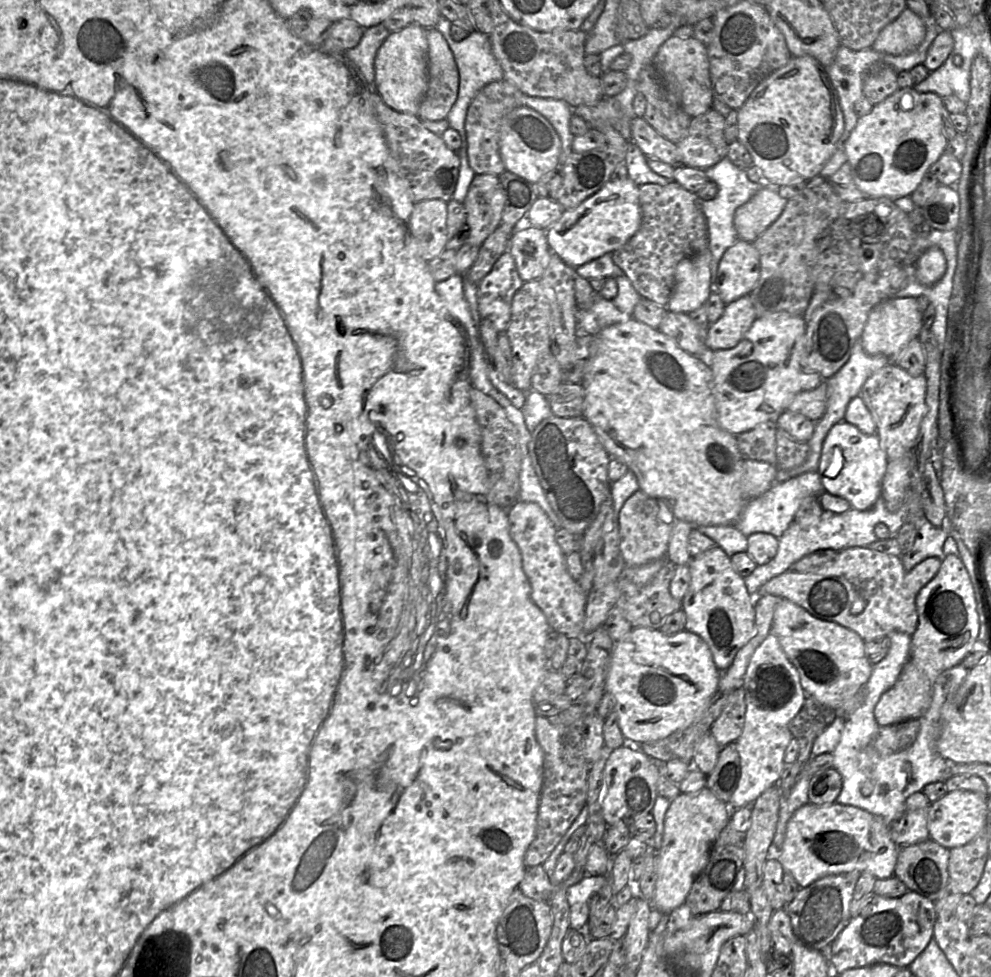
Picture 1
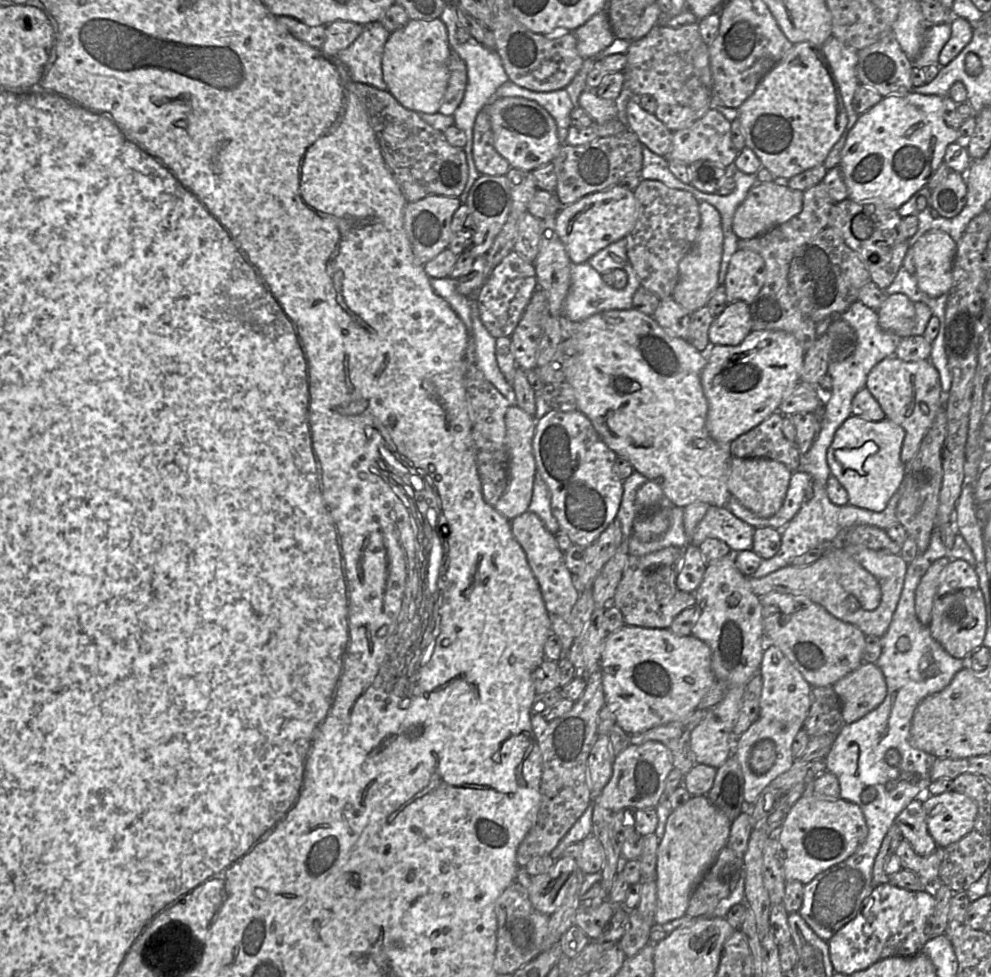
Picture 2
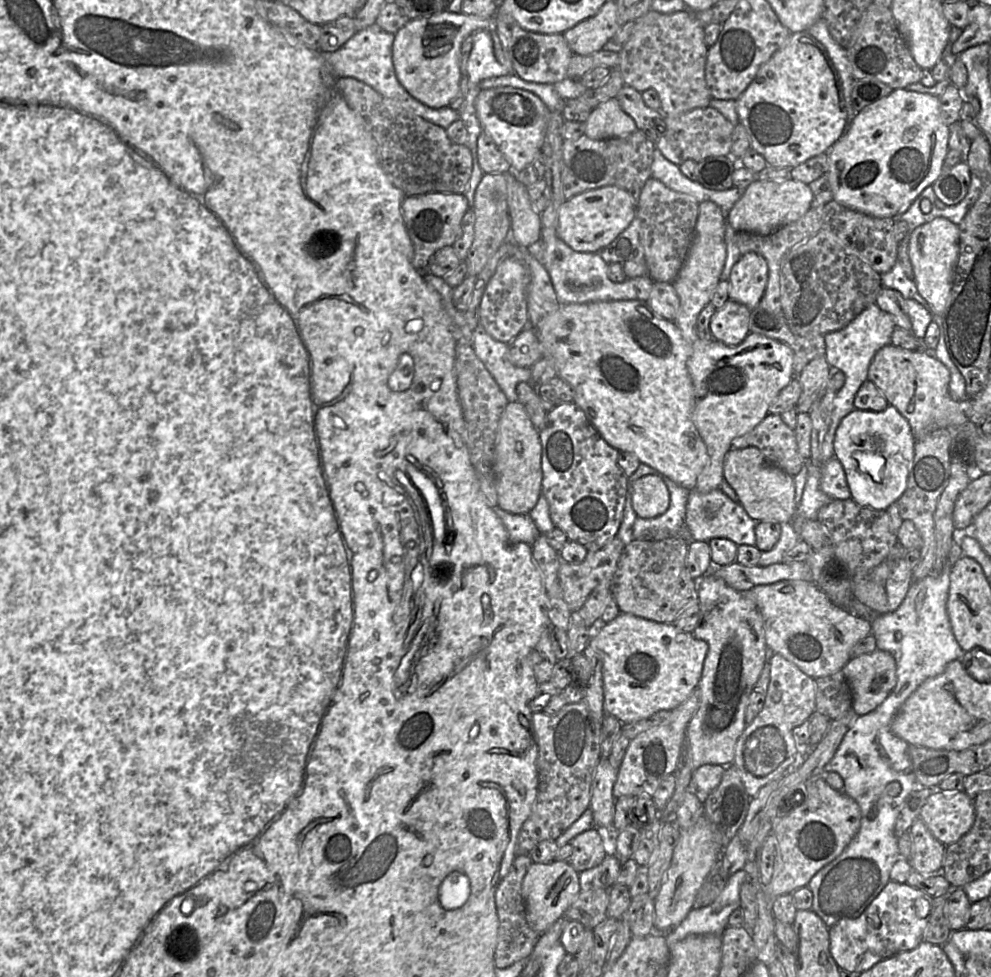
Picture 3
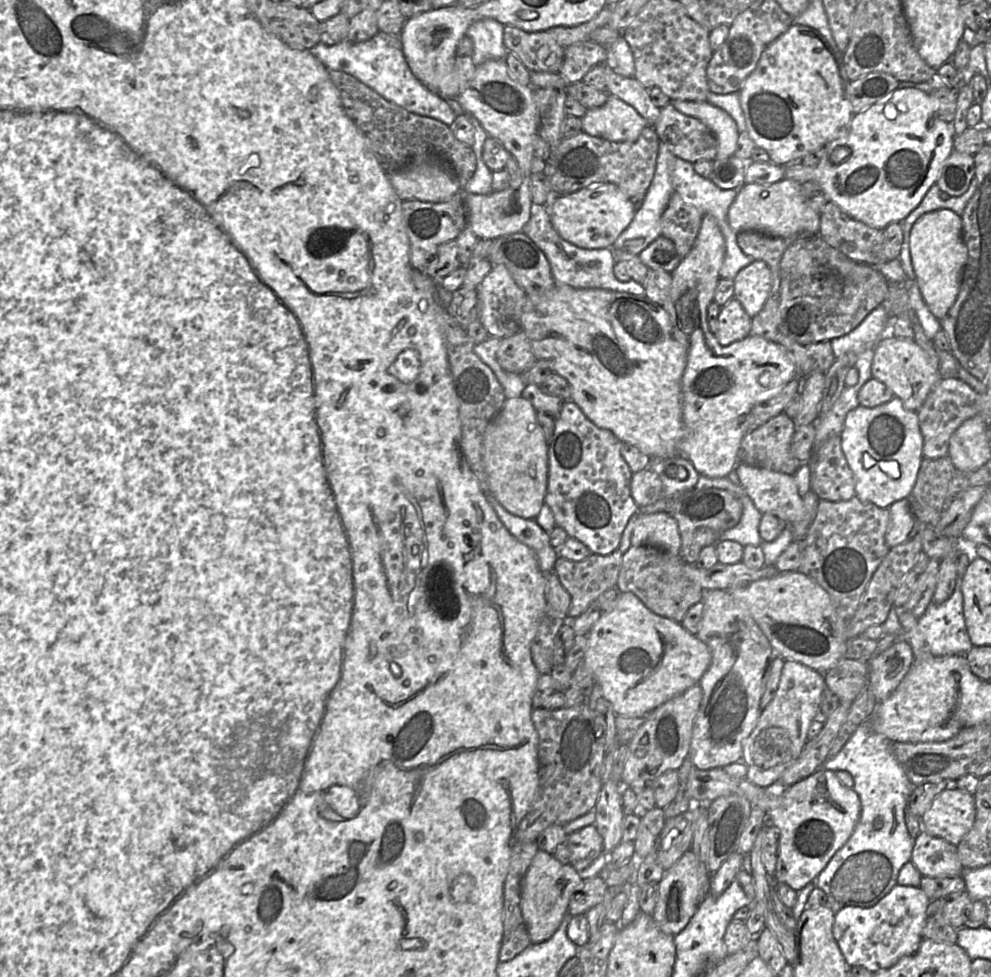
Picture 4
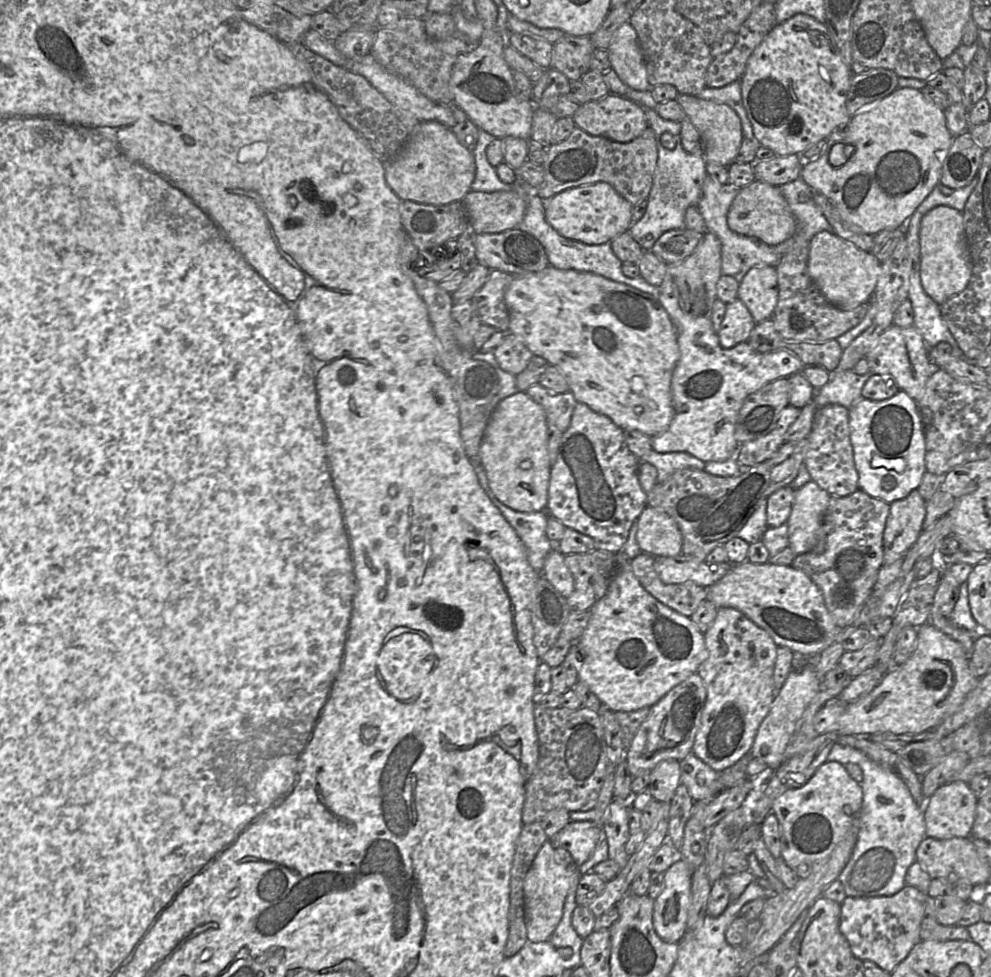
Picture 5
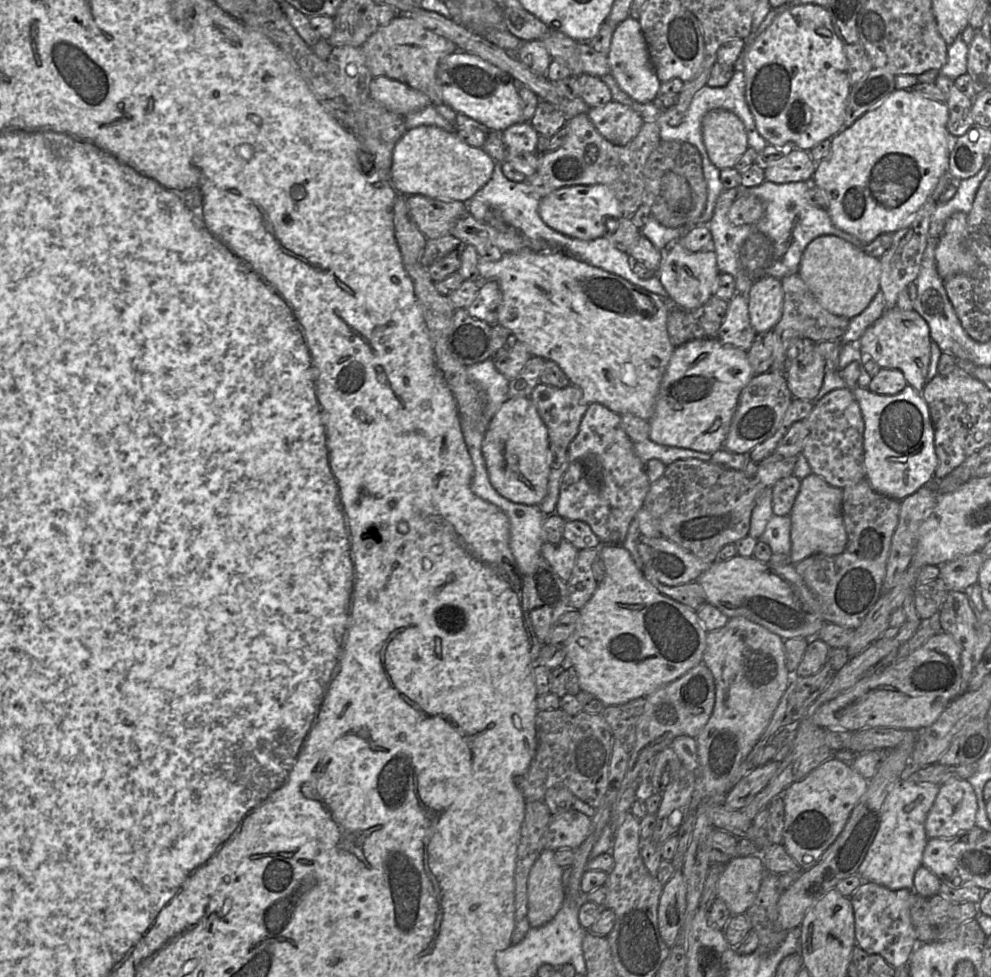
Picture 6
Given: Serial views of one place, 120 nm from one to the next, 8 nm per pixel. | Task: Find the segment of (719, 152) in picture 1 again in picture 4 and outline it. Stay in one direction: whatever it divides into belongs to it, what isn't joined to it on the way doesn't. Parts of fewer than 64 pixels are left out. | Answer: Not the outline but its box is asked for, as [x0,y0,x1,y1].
[654,103,717,163]

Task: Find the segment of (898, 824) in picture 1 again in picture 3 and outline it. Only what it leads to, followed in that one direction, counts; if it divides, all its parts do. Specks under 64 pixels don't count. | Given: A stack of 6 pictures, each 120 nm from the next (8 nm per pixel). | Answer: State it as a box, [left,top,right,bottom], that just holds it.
[909,817,946,875]

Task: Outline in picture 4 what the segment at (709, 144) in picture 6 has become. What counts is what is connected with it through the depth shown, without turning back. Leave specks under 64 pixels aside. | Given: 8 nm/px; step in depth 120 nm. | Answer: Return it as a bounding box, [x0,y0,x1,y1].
[670,100,740,159]

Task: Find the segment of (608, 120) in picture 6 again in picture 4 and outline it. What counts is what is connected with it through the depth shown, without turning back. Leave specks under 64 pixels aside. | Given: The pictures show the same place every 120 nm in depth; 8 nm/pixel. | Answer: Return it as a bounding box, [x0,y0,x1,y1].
[581,95,648,141]

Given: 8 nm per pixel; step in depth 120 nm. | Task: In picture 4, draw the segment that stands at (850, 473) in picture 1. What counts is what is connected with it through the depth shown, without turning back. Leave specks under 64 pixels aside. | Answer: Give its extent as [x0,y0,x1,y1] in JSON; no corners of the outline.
[840,396,923,508]

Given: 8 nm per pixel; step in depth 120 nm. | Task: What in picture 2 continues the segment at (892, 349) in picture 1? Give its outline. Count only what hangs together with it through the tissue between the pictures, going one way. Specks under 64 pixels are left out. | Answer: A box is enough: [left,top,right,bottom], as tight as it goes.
[877,294,916,338]

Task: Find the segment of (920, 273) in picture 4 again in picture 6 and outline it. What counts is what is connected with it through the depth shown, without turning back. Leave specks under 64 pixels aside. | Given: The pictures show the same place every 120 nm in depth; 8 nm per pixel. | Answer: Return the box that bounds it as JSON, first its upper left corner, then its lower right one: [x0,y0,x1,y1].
[935,212,975,280]

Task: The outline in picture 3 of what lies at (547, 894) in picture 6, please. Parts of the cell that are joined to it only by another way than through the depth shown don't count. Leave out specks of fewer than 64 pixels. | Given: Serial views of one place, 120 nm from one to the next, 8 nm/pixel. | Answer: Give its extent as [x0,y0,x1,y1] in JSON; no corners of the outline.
[522,862,580,935]

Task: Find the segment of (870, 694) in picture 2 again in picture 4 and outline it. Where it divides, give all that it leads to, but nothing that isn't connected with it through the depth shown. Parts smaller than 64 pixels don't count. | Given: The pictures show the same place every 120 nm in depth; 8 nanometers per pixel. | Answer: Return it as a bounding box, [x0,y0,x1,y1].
[867,640,913,702]

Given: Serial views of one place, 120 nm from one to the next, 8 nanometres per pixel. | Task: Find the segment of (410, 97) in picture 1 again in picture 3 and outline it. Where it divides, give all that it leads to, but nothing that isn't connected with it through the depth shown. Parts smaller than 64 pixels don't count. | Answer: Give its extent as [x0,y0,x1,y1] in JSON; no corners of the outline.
[393,9,494,109]

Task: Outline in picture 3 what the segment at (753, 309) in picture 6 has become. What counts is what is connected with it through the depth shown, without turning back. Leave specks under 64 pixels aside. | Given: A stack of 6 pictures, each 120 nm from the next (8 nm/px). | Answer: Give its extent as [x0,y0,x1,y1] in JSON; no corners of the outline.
[729,253,768,310]

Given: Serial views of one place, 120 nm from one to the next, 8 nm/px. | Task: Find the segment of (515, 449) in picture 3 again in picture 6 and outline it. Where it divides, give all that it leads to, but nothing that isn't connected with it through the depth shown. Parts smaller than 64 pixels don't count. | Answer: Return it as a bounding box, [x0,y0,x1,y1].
[482,397,549,505]

